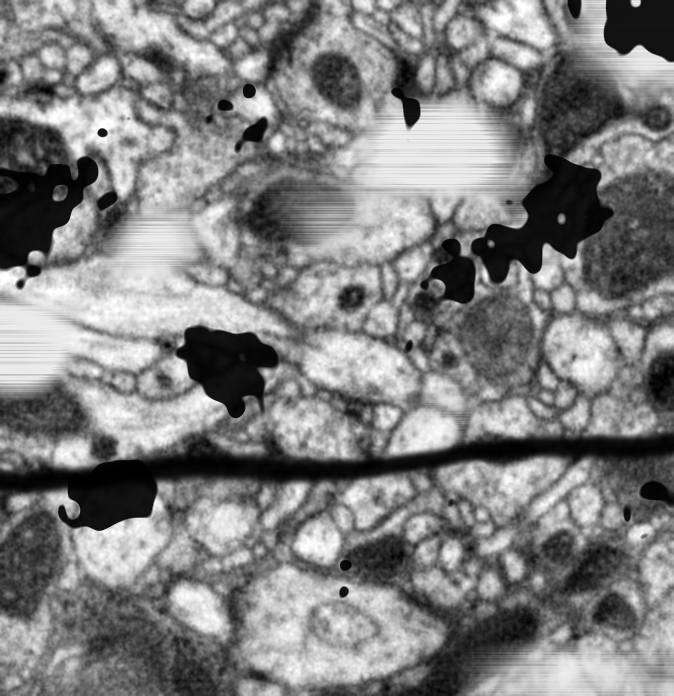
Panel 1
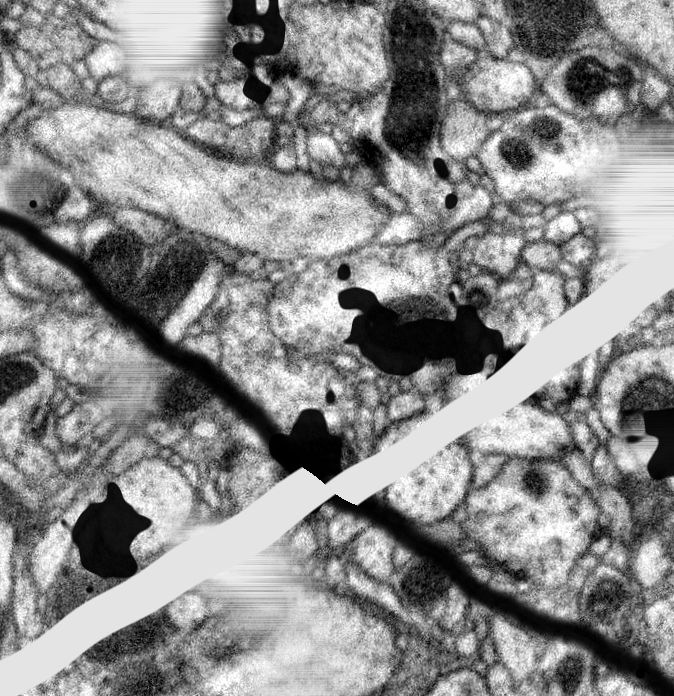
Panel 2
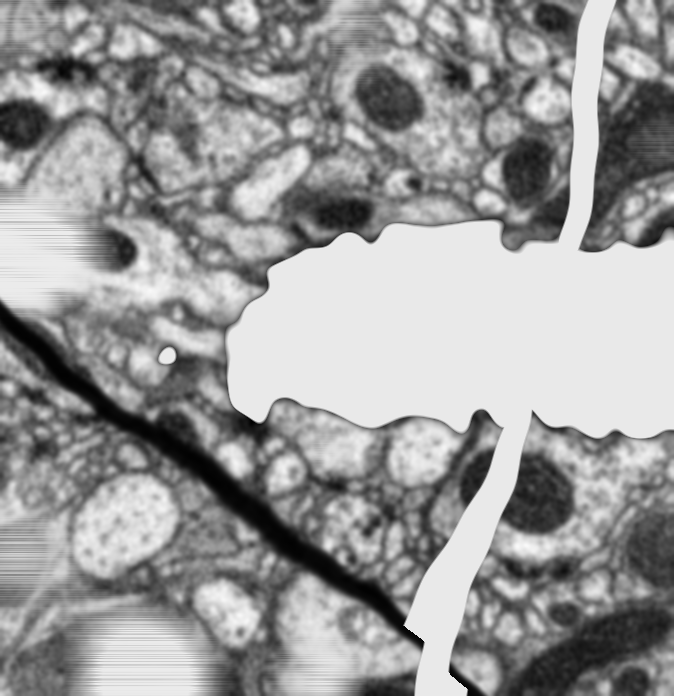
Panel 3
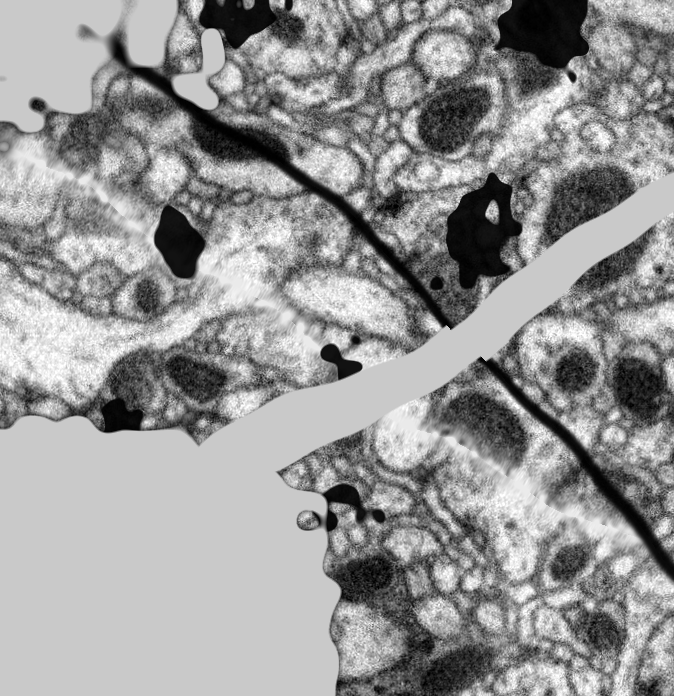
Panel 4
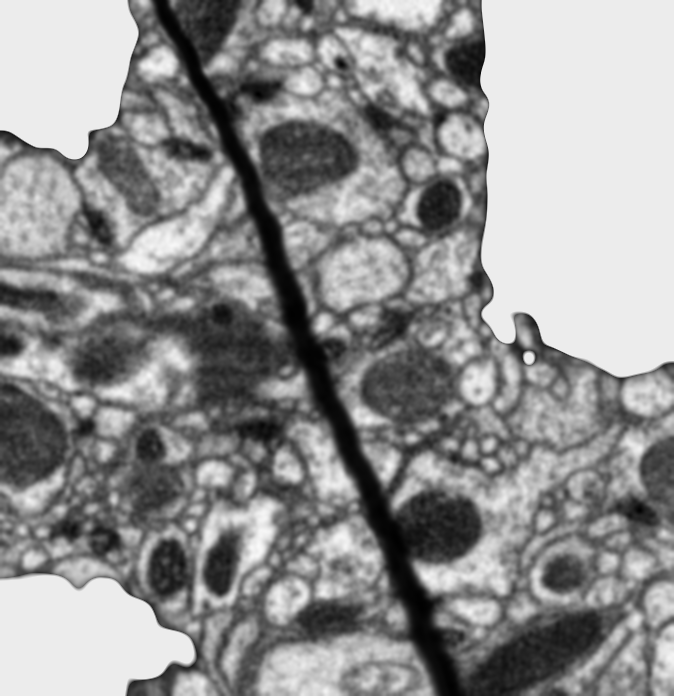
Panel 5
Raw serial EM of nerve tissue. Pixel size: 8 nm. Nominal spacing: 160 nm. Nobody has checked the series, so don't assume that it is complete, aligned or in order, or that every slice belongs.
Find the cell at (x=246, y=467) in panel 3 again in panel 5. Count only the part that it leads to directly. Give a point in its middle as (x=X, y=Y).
(x=215, y=473)

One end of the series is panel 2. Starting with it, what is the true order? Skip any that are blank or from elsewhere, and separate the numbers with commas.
2, 4, 1, 3, 5

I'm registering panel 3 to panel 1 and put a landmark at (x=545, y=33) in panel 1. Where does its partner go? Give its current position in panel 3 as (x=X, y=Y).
(x=615, y=61)

